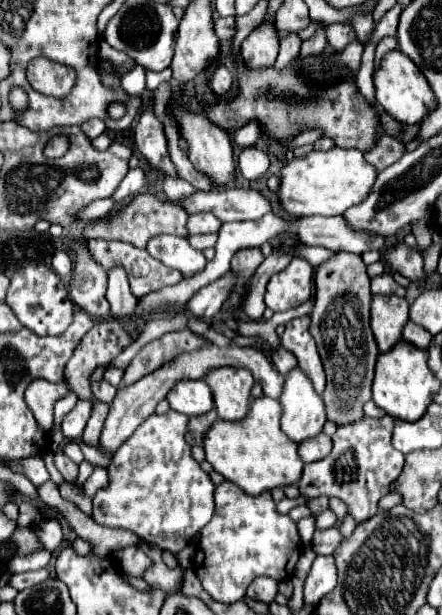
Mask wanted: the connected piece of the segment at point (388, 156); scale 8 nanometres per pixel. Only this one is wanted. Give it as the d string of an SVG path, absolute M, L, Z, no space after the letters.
M379 135L379 141L377 145L365 153L365 159L377 167L377 171L393 165L395 161L399 161L399 157L403 157L405 153L405 147L401 141L397 141L395 137L391 135Z

